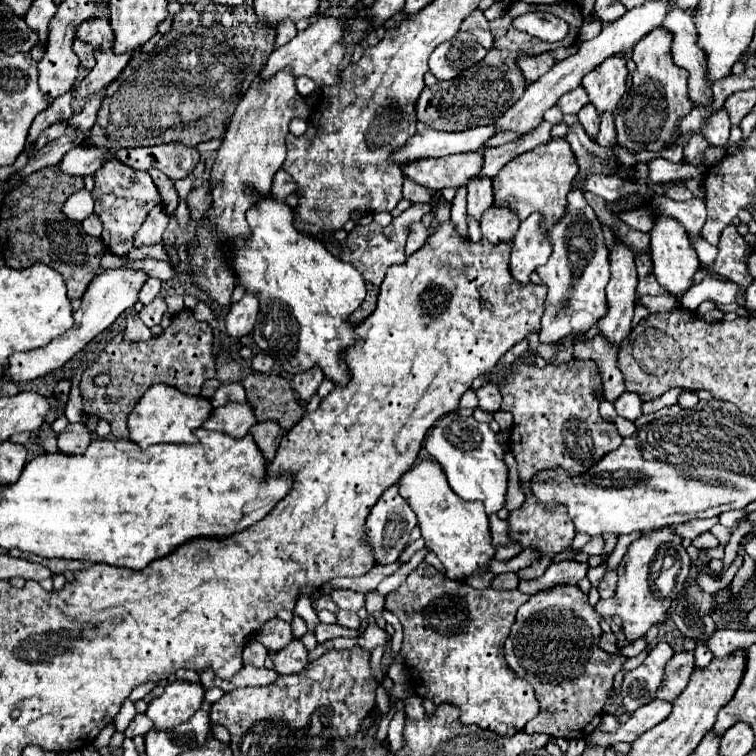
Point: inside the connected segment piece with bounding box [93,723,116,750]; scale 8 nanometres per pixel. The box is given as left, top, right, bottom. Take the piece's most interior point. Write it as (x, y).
(103, 739)

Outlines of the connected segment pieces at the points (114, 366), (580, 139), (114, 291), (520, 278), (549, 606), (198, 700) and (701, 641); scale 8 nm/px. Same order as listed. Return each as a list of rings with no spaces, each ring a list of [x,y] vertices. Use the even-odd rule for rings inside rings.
[[[182,310],[174,316],[172,324],[160,334],[152,336],[148,342],[124,342],[118,334],[100,354],[100,358],[84,370],[80,380],[80,392],[84,400],[84,412],[96,414],[110,420],[114,438],[128,438],[128,416],[142,398],[142,394],[152,384],[170,384],[186,394],[200,394],[202,384],[216,374],[216,364],[212,356],[212,328],[200,324],[190,310]],[[100,372],[110,374],[110,384],[96,388],[92,378]]]
[[[570,126],[568,134],[566,134],[568,144],[572,146],[576,161],[579,166],[579,174],[574,178],[575,186],[582,188],[582,180],[590,174],[618,174],[618,162],[614,160],[610,150],[602,150],[600,146],[596,146],[594,142],[590,142],[590,138],[584,134],[582,126]]]
[[[106,270],[102,274],[98,274],[88,290],[82,296],[82,306],[74,312],[76,314],[76,324],[72,330],[68,330],[62,338],[56,338],[54,342],[50,342],[44,348],[36,348],[36,350],[28,350],[28,352],[16,352],[10,356],[8,366],[4,368],[4,378],[6,382],[32,382],[36,378],[42,378],[58,368],[62,368],[74,354],[78,354],[90,340],[94,340],[102,330],[106,330],[124,310],[128,310],[130,306],[136,304],[138,300],[138,292],[142,288],[142,284],[146,282],[146,274],[142,272],[134,272],[134,270]]]
[[[530,214],[518,234],[512,240],[512,256],[510,256],[510,274],[516,282],[528,282],[530,274],[536,266],[546,264],[548,256],[552,254],[552,246],[546,240],[546,232],[538,230],[540,214]]]
[[[574,584],[540,590],[518,608],[516,622],[504,644],[510,668],[532,684],[540,700],[540,712],[524,730],[562,738],[584,738],[602,722],[606,690],[610,690],[616,672],[622,670],[626,656],[604,652],[598,642],[602,636],[602,616],[588,604],[588,596]]]
[[[174,682],[164,688],[164,694],[148,704],[146,716],[154,722],[156,730],[174,728],[186,722],[202,704],[204,688],[200,684]]]
[[[692,584],[686,598],[678,604],[678,608],[672,614],[672,620],[678,626],[678,630],[696,640],[694,648],[696,668],[706,668],[714,658],[710,648],[706,646],[708,638],[712,638],[712,634],[718,630],[710,616],[710,610],[712,610],[712,596],[700,592],[698,586]]]

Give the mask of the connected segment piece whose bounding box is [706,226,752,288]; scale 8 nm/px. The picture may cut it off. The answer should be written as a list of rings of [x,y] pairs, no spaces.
[[[728,226],[722,232],[716,262],[712,266],[706,266],[706,268],[736,282],[740,288],[746,288],[750,284],[750,278],[752,278],[746,270],[746,258],[744,258],[746,248],[748,248],[748,244],[744,242],[744,236],[738,234],[736,226]]]

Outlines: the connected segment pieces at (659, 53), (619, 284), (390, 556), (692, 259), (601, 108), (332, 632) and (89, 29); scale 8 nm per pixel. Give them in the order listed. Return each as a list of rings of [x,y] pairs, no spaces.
[[[656,28],[634,46],[632,60],[636,62],[636,72],[632,74],[632,88],[626,98],[630,106],[620,106],[614,112],[616,140],[628,150],[660,152],[668,148],[678,138],[678,122],[692,110],[692,100],[688,98],[688,72],[672,60],[672,40],[672,32]]]
[[[616,240],[616,248],[610,252],[610,268],[612,276],[606,286],[606,298],[608,298],[608,312],[596,322],[600,328],[600,336],[608,340],[612,346],[620,348],[620,344],[628,338],[632,330],[632,316],[634,316],[634,300],[636,300],[636,264],[634,264],[634,252],[626,246],[622,246],[620,240]]]
[[[398,484],[390,486],[366,518],[366,536],[374,546],[376,562],[390,564],[398,560],[414,526],[414,510],[406,502],[406,498],[400,496]]]
[[[656,218],[650,236],[650,258],[654,262],[654,276],[658,284],[674,298],[682,298],[690,290],[694,274],[700,268],[700,260],[690,246],[690,240],[686,238],[686,230],[682,230],[682,226],[674,222],[674,218]]]
[[[620,56],[606,58],[598,68],[594,68],[594,72],[584,76],[582,86],[588,92],[590,102],[596,106],[598,114],[616,110],[626,92],[626,78],[626,60]]]
[[[320,624],[316,630],[314,630],[314,636],[318,642],[326,642],[326,640],[332,640],[336,636],[344,636],[344,638],[358,638],[358,632],[356,630],[350,630],[346,626],[340,626],[340,624]]]
[[[108,12],[102,18],[94,18],[84,22],[82,28],[78,28],[78,38],[86,44],[90,44],[94,50],[110,50],[112,46],[112,30],[108,24]]]

